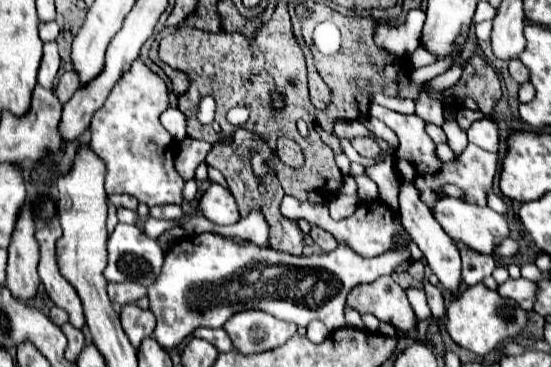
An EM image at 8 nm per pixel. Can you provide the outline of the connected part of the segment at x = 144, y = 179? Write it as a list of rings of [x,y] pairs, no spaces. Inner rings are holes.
[[[139,58],[131,64],[131,70],[121,76],[121,80],[111,90],[107,102],[93,114],[91,122],[91,150],[105,162],[105,192],[111,194],[131,194],[139,202],[147,206],[157,204],[183,204],[183,186],[185,180],[177,174],[173,160],[175,160],[175,142],[169,132],[161,126],[159,116],[167,110],[167,88],[165,82],[153,74]]]

